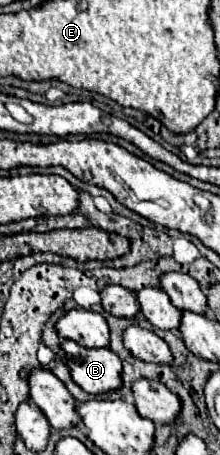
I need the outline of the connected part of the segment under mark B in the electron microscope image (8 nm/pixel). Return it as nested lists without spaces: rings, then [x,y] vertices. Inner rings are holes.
[[[64,339],[60,343],[60,351],[60,359],[70,369],[72,381],[86,393],[96,395],[118,389],[122,363],[108,347],[92,349]]]

